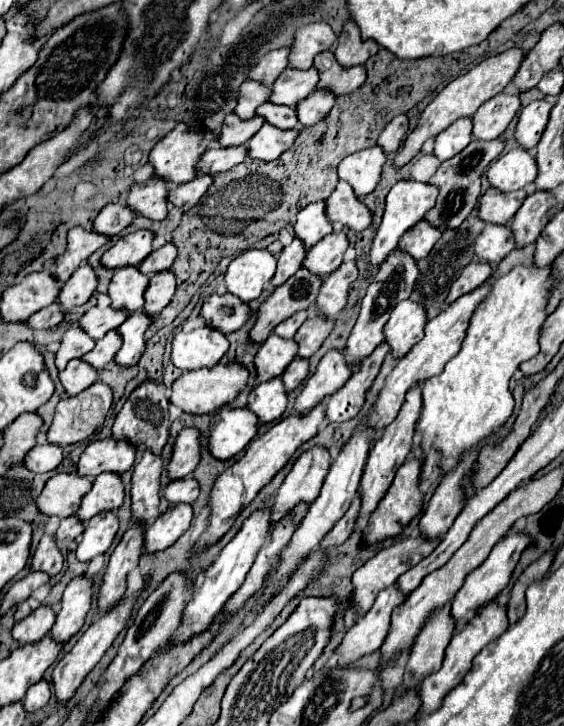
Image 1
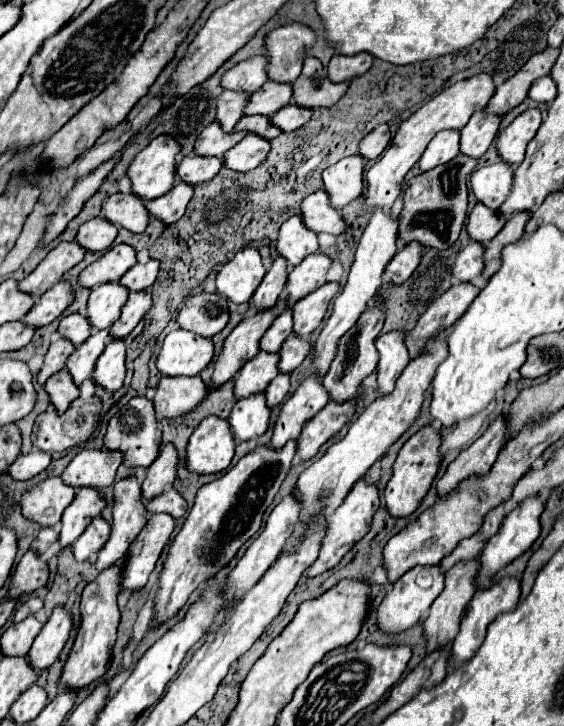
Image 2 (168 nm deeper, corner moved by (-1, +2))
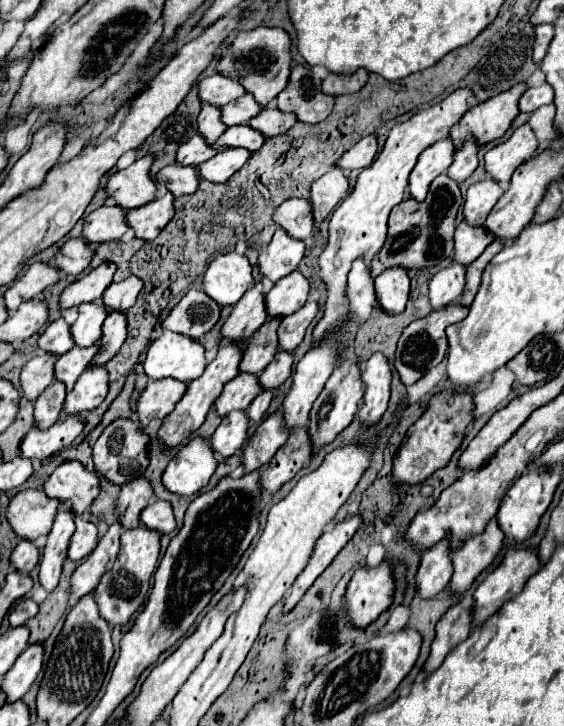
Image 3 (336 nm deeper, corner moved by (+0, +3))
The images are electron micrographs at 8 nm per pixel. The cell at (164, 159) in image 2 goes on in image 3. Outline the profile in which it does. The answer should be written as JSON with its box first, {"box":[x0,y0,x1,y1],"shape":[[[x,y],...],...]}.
{"box":[106,155,156,211],"shape":[[[146,155],[128,169],[114,173],[106,183],[106,195],[126,211],[150,203],[156,195],[156,183],[148,175],[150,165],[152,155]]]}

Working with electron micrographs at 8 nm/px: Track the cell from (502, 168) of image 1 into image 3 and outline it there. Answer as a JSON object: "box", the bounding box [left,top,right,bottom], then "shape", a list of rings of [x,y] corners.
{"box":[462,179,502,227],"shape":[[[484,179],[480,183],[474,183],[468,189],[466,201],[462,205],[462,213],[464,213],[464,221],[470,227],[482,227],[484,219],[488,217],[488,213],[492,211],[492,207],[496,205],[496,201],[500,199],[502,189],[498,183],[492,183],[492,179]]]}

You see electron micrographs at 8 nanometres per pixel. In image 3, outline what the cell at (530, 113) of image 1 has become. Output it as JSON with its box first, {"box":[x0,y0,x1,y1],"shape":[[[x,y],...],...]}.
{"box":[486,125,538,183],"shape":[[[530,125],[518,127],[508,141],[486,153],[486,173],[498,183],[508,183],[512,173],[534,155],[536,147],[538,141]]]}

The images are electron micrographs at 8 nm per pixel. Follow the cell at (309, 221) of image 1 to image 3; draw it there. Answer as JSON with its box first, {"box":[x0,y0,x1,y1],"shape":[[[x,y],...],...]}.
{"box":[258,229,304,283],"shape":[[[276,229],[272,243],[258,257],[258,271],[272,283],[292,273],[304,257],[304,241],[292,239],[286,231]]]}

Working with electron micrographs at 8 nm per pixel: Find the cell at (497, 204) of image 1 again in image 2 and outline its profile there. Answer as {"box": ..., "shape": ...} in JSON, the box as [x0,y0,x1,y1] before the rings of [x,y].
{"box":[467,202,507,244],"shape":[[[477,202],[475,208],[469,214],[467,230],[469,230],[469,234],[471,234],[473,240],[485,244],[493,236],[497,236],[497,232],[505,226],[505,222],[507,222],[505,214],[501,214],[499,210],[491,210],[485,204]]]}

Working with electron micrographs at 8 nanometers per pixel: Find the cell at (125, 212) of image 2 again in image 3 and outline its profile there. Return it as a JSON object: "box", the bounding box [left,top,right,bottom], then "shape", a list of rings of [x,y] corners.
{"box":[82,205,128,245],"shape":[[[102,205],[100,209],[86,215],[82,239],[90,245],[120,239],[128,231],[128,225],[124,223],[124,215],[126,211],[120,211],[120,207],[116,205]]]}

